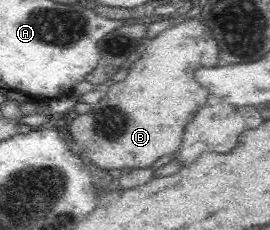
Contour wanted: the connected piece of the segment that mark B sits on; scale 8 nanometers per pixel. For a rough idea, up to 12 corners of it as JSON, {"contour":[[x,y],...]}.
{"contour":[[199,19],[150,40],[70,126],[100,174],[176,153],[218,65]]}

